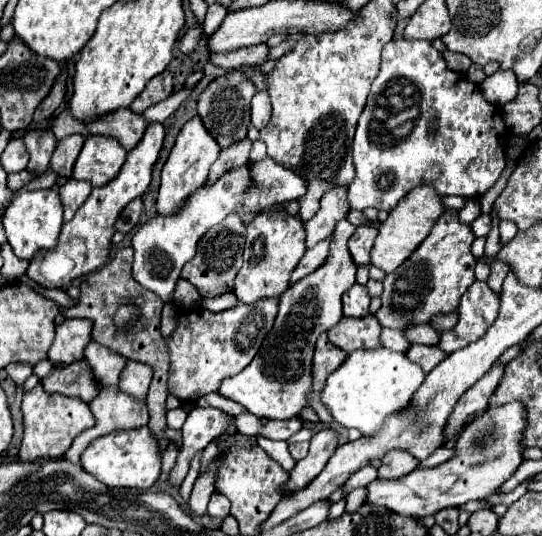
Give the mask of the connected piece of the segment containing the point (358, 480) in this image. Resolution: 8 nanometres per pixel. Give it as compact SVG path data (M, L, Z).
M365 465L359 473L355 473L345 485L343 485L343 497L347 497L353 489L357 489L357 487L367 487L373 479L377 479L377 469L373 467L373 465Z

